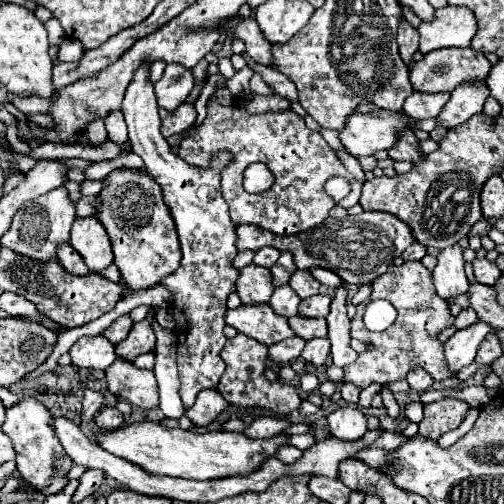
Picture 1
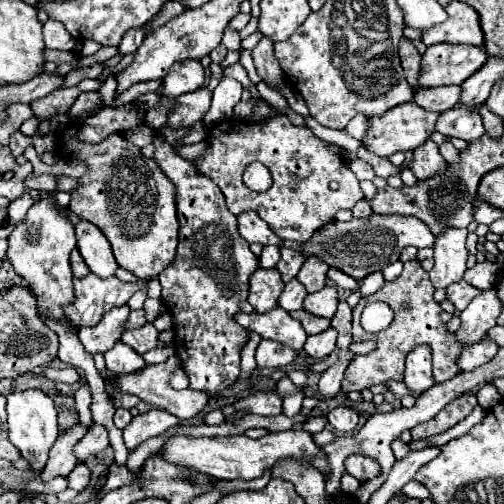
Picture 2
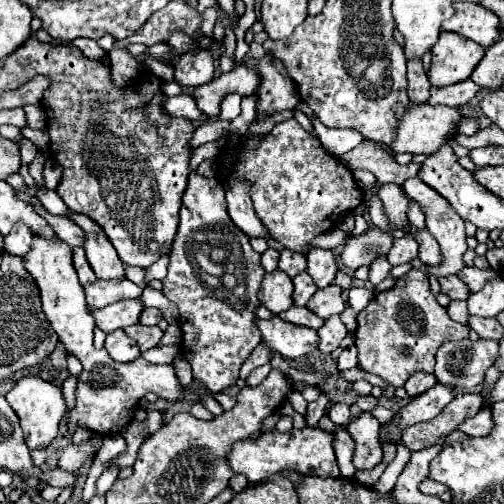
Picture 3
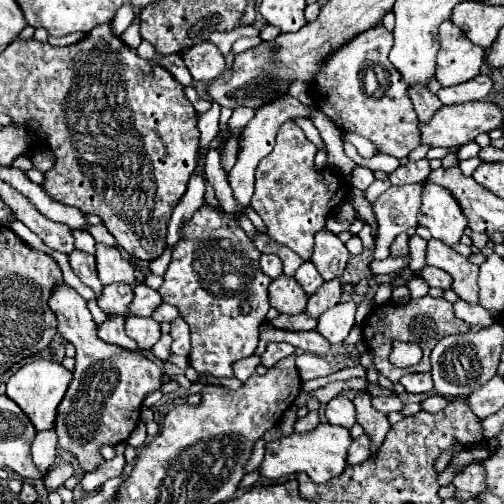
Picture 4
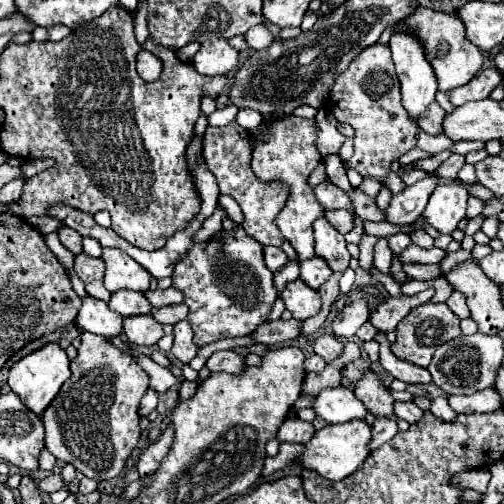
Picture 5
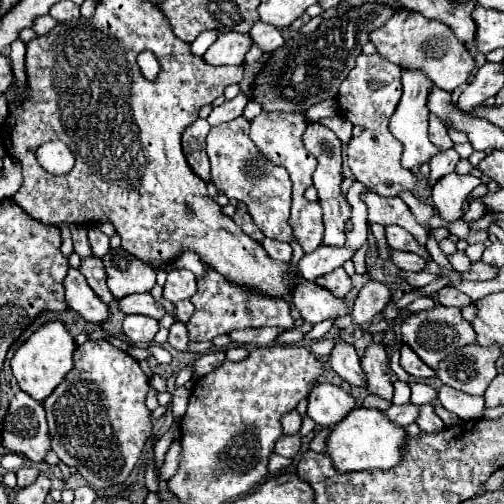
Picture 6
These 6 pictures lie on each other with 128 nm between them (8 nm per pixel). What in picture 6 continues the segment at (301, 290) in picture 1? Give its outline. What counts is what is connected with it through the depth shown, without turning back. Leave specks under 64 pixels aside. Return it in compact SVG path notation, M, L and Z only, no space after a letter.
M310 122L306 132L304 132L304 146L318 160L318 168L314 172L314 186L318 190L320 208L324 210L324 228L326 228L326 232L324 232L322 244L344 246L344 242L346 242L344 226L352 218L352 206L344 198L344 194L340 190L340 186L342 186L342 154L340 154L342 152L342 144L340 144L338 136L330 128L326 128L320 122Z

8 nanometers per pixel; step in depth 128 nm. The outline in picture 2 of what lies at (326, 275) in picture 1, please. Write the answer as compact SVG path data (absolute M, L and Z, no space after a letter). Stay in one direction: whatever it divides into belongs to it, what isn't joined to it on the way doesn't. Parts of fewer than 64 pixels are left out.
M330 268L328 278L334 280L338 286L342 286L342 288L346 288L346 290L356 290L356 288L360 286L360 282L358 282L356 278L352 278L352 276L348 276L348 274L336 270L336 268Z

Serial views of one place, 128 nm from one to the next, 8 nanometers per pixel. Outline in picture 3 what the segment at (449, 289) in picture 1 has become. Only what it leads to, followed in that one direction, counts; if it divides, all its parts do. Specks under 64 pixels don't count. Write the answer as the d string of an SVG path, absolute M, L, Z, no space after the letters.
M408 178L404 184L402 184L404 192L408 192L408 196L412 200L416 200L426 216L426 228L430 230L430 234L438 240L440 248L442 248L442 256L444 256L444 264L437 267L425 267L424 270L434 276L448 276L448 274L456 274L460 268L464 268L464 262L462 262L462 254L468 250L466 246L466 224L464 220L460 220L460 216L456 216L456 212L452 212L452 206L448 204L448 200L444 200L444 196L440 196L434 188L428 188L428 184L424 184L420 178Z

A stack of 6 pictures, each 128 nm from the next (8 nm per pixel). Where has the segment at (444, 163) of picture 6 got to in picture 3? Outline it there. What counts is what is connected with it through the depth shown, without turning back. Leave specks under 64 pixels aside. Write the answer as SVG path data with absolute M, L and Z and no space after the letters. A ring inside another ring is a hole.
M384 184L378 190L378 198L382 200L382 208L384 214L388 218L388 224L404 230L408 234L410 230L410 222L408 222L408 210L410 210L410 198L404 194L402 186L398 184ZM380 254L376 260L372 260L372 264L370 264L370 282L374 284L374 286L378 286L386 276L388 276L388 272L390 272L390 262L386 260L386 256L384 254Z

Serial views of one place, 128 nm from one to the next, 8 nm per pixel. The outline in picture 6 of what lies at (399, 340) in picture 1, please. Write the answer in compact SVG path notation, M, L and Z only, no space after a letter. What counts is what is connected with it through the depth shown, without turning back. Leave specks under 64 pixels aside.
M440 304L434 306L432 310L424 310L424 312L408 316L402 322L402 338L434 370L438 368L438 364L444 358L452 356L456 348L468 346L468 344L476 344L476 332L474 332L472 324L462 318L460 310L446 308L446 306L440 306Z

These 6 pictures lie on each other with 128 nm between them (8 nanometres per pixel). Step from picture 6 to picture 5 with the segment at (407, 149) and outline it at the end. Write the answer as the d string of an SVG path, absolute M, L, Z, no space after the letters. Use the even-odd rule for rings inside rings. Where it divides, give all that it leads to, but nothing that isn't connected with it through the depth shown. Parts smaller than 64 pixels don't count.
M394 34L388 46L392 50L392 60L402 86L402 104L408 118L418 126L418 118L428 110L436 96L434 70L414 36ZM418 128L418 134L416 134L416 148L428 152L430 156L434 154L440 154L444 150L450 150L456 142L454 140L438 140L436 136L428 136L422 128Z

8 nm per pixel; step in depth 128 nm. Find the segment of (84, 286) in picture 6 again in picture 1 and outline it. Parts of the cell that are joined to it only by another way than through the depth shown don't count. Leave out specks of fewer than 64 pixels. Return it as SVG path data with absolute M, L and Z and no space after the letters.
M116 358L110 368L106 368L108 390L130 404L140 408L158 406L158 384L152 370L136 368L130 360Z

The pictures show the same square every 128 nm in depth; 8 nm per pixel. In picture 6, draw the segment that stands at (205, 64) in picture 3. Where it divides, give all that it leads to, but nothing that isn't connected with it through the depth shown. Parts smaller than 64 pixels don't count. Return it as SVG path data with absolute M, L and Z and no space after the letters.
M224 32L208 48L208 52L204 54L204 60L208 60L214 66L244 64L244 56L250 50L250 46L252 46L252 38L248 34Z

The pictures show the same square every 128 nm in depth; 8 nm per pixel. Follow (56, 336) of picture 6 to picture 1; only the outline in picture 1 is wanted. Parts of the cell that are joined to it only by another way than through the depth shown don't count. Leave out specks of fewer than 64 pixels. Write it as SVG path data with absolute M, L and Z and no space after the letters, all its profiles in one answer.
M30 396L10 406L6 412L4 432L14 442L18 472L30 486L34 486L36 490L44 494L54 494L54 492L60 492L68 484L66 474L72 468L72 460L68 458L60 440L56 438L56 432L52 428L52 412L42 402Z

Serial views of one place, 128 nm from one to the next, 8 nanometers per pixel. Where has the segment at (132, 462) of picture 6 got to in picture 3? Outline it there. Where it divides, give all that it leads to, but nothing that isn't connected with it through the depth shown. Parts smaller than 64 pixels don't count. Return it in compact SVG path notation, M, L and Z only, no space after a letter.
M44 238L32 240L32 252L26 254L26 268L36 278L40 288L42 310L58 334L60 342L82 362L82 372L78 376L76 404L68 410L68 432L74 434L78 428L86 428L100 436L116 436L133 420L138 402L144 394L156 392L160 398L180 400L184 396L172 366L150 364L144 358L132 362L116 362L108 356L106 348L96 348L92 340L94 320L86 308L84 288L78 282L76 270L72 266L72 248L64 242L48 242Z

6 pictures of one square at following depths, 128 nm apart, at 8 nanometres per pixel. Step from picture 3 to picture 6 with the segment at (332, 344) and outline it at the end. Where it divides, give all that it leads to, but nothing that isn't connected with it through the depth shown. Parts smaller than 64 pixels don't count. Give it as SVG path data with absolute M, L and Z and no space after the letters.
M368 280L362 286L362 290L354 302L354 308L352 308L354 324L372 322L372 318L386 308L386 304L392 300L392 296L394 296L394 288L390 284L378 282L378 280Z

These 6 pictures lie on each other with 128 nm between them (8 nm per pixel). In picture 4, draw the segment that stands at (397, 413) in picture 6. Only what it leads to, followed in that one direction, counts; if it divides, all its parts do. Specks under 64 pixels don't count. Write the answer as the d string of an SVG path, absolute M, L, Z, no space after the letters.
M370 436L354 438L350 450L348 450L348 464L360 464L370 456Z

